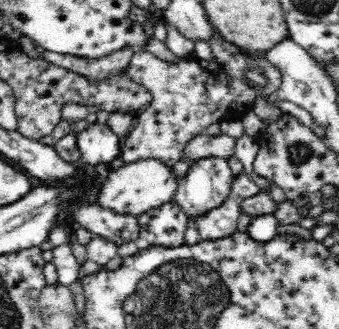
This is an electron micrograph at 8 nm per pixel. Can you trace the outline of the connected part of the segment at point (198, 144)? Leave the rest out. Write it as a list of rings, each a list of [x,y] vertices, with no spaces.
[[[205,132],[194,136],[188,146],[184,148],[182,158],[187,157],[192,160],[202,158],[223,158],[228,160],[235,156],[236,138],[220,133],[217,136],[208,135]]]

